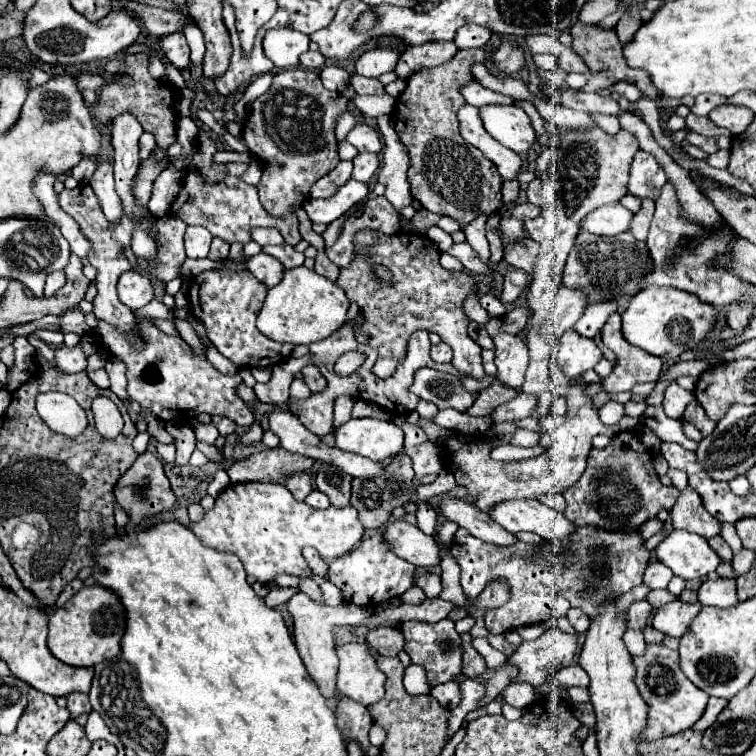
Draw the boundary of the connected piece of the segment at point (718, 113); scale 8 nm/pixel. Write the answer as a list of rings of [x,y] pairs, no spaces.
[[[720,105],[708,115],[718,127],[728,129],[732,135],[744,133],[744,129],[750,125],[754,113],[748,107],[738,105]]]

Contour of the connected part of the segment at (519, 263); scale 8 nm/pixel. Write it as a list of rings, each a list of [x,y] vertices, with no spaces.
[[[524,239],[524,241],[518,241],[514,245],[508,245],[508,249],[504,251],[504,257],[510,265],[514,265],[518,269],[524,269],[526,273],[532,275],[538,251],[540,251],[540,247],[538,247],[536,241]]]

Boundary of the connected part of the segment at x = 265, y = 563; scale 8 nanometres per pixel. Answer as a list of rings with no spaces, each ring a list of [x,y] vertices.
[[[238,483],[238,485],[228,485],[216,499],[214,509],[206,511],[202,521],[192,525],[194,533],[204,541],[204,545],[210,545],[214,549],[220,551],[228,551],[234,553],[242,563],[248,575],[254,575],[260,583],[270,583],[276,575],[280,573],[288,573],[288,575],[296,575],[296,577],[310,577],[312,571],[308,569],[304,557],[302,557],[302,547],[310,545],[316,547],[318,553],[322,555],[324,561],[342,557],[346,553],[350,553],[362,539],[364,535],[364,527],[358,521],[356,509],[348,507],[348,509],[332,509],[328,507],[326,511],[322,509],[314,509],[306,503],[300,503],[292,497],[292,493],[278,483]]]

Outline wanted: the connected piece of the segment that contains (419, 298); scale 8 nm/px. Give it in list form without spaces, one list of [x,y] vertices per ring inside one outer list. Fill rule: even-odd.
[[[358,231],[354,237],[356,259],[350,267],[340,269],[336,285],[344,289],[350,303],[360,307],[364,315],[362,327],[356,329],[356,341],[368,343],[380,351],[374,365],[378,377],[390,377],[390,369],[396,369],[406,353],[408,337],[418,331],[434,331],[440,339],[452,347],[452,365],[470,377],[482,379],[482,349],[468,337],[470,319],[464,313],[464,301],[478,291],[478,283],[470,273],[450,273],[440,265],[440,249],[428,237],[398,231],[394,235],[384,235],[378,231]],[[374,265],[384,265],[390,271],[390,279],[382,281],[372,269]]]

